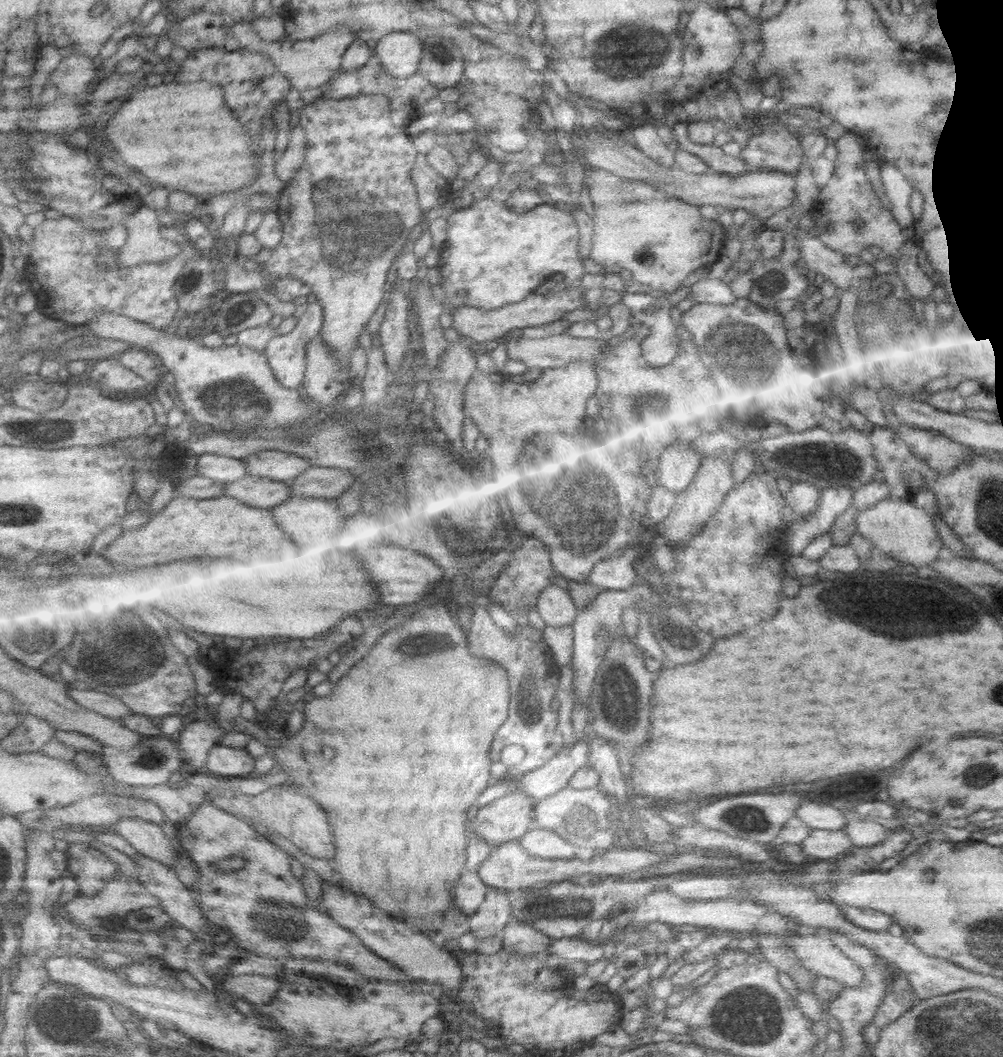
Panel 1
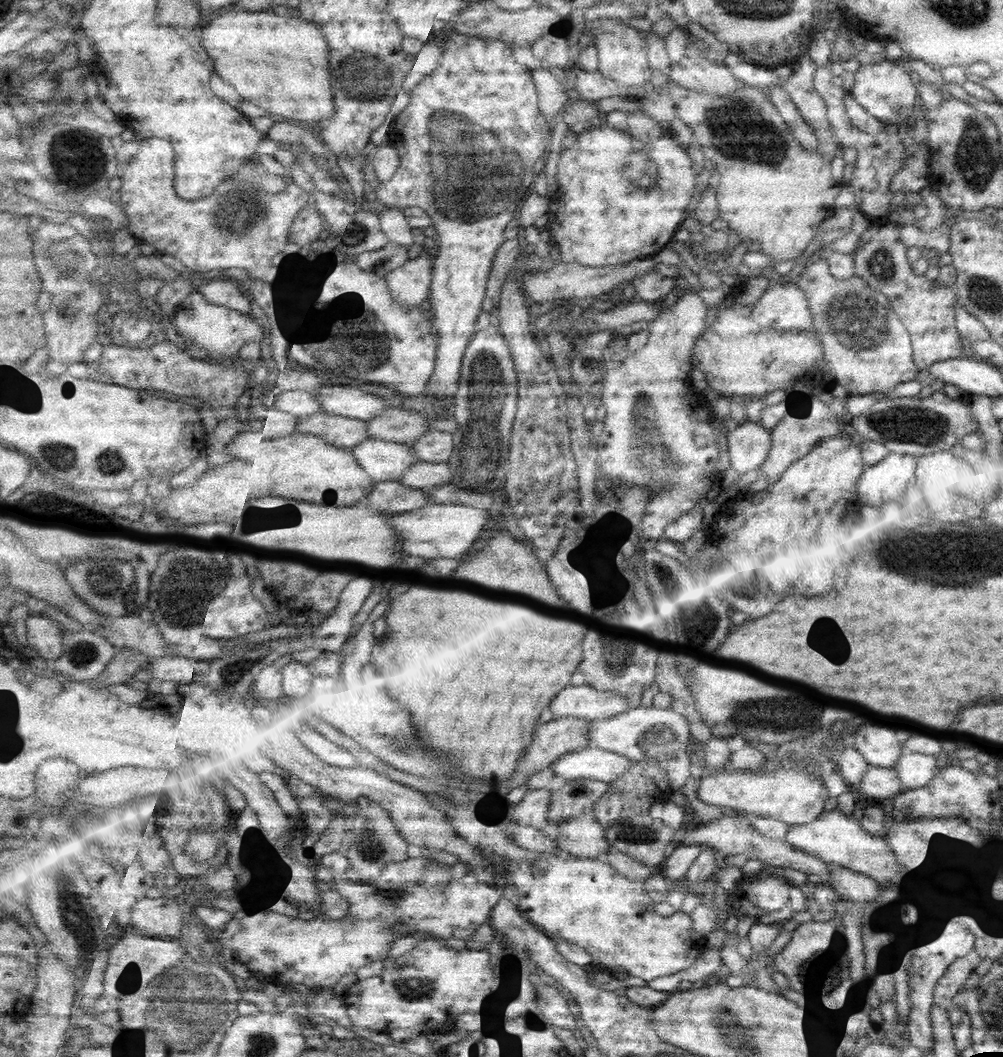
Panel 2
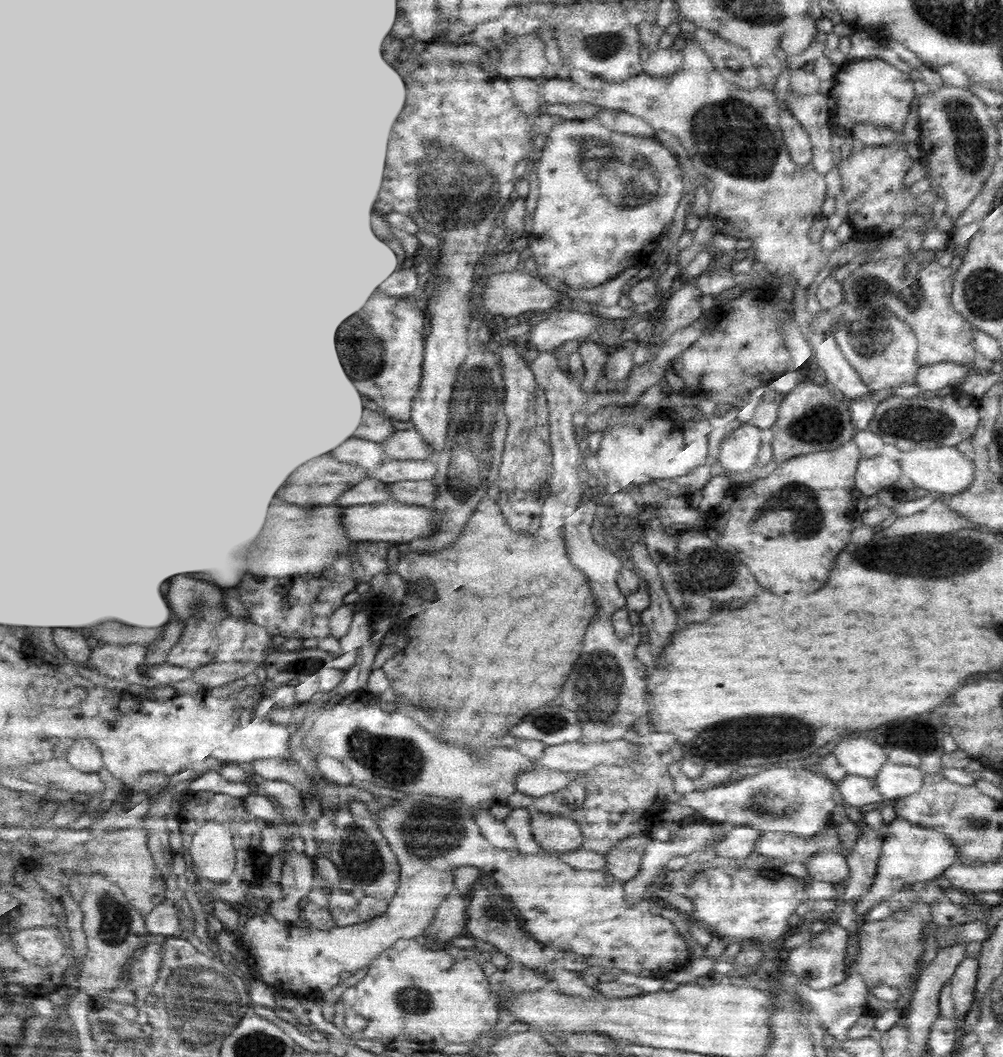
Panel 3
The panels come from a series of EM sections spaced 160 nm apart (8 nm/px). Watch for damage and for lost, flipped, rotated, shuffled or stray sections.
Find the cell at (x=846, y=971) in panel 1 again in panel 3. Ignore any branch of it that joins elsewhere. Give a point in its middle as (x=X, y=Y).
(x=830, y=866)

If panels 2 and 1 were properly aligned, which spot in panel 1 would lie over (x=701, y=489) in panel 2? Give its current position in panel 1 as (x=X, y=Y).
(x=619, y=520)

